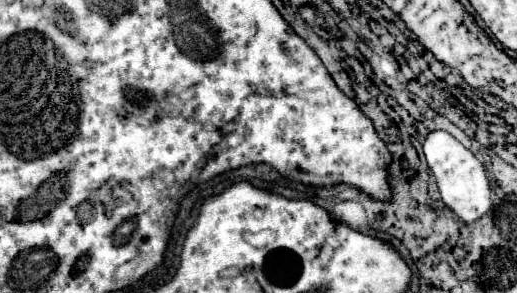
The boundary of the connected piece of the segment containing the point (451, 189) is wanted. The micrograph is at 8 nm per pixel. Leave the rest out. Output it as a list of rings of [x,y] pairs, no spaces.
[[[431,131],[423,143],[423,152],[425,157],[428,158],[428,165],[438,165],[437,171],[433,171],[435,181],[437,181],[441,193],[443,193],[445,205],[457,217],[461,217],[465,223],[473,223],[493,209],[493,193],[489,181],[487,181],[487,175],[485,175],[485,167],[451,133]]]

